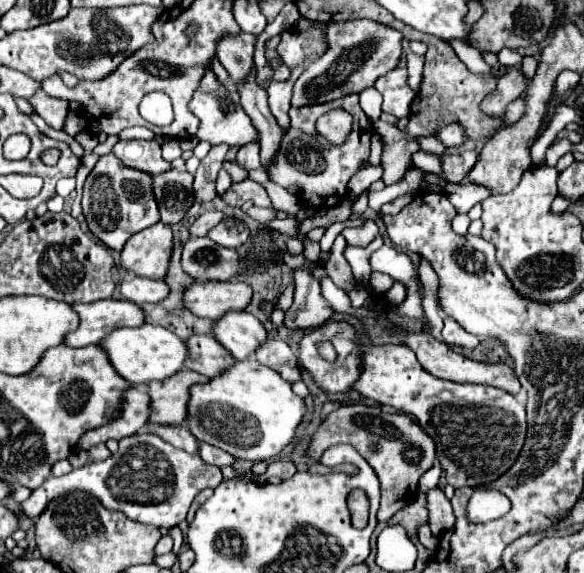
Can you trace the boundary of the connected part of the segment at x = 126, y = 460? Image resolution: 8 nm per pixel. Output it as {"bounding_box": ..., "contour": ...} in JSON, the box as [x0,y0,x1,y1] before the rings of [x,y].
{"bounding_box":[21,429,221,529],"contour":[[[143,429],[141,433],[119,441],[119,451],[113,453],[109,459],[73,469],[63,477],[47,479],[39,489],[33,491],[27,501],[21,503],[21,507],[25,515],[37,519],[51,501],[71,491],[83,491],[93,495],[107,509],[121,511],[133,521],[171,529],[187,517],[189,505],[203,489],[215,489],[221,481],[221,469],[205,463],[199,455],[189,455],[169,445],[159,435]]]}

